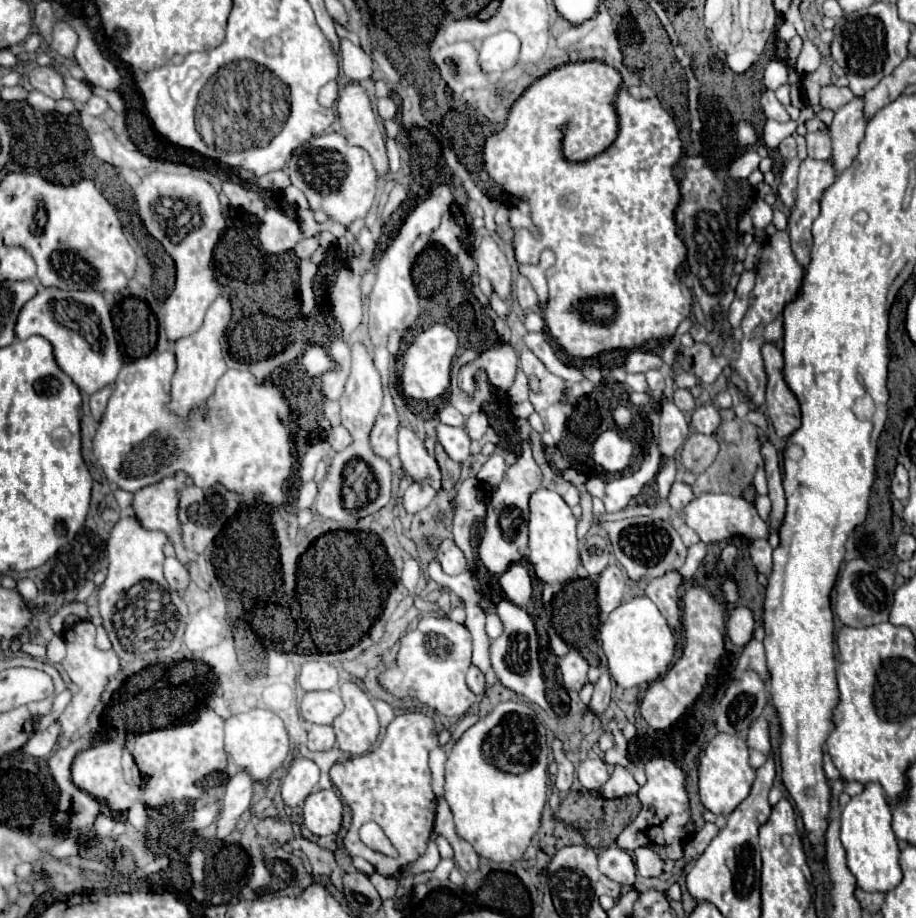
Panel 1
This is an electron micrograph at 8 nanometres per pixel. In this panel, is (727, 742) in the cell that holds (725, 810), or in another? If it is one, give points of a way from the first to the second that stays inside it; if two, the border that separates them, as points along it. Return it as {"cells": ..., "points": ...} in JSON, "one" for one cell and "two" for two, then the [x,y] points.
{"cells":"one","points":[[720,776]]}

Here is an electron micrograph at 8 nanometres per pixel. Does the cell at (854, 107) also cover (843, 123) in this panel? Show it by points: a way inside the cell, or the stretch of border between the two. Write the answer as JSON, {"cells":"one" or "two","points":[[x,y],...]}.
{"cells":"one","points":[[842,119]]}

